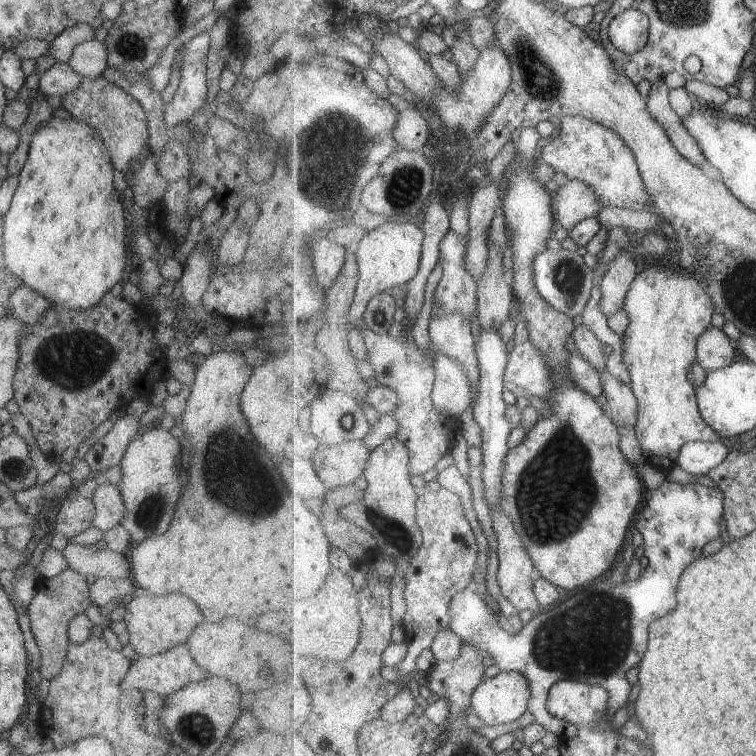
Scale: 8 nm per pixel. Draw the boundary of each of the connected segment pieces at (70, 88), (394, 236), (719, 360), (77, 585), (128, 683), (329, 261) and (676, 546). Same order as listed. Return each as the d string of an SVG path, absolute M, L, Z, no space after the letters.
M57 62L50 67L39 78L39 88L46 96L63 97L69 92L74 92L75 88L83 79L77 72L74 72L68 63Z
M414 219L400 224L388 221L368 232L357 252L361 277L355 302L348 313L349 319L352 320L351 325L355 326L367 318L369 304L376 295L396 286L407 287L409 282L417 277L421 271L426 237L425 229L417 226Z
M712 327L699 340L699 361L709 373L729 367L736 360L737 347L723 329Z
M66 568L58 575L39 580L36 596L27 606L31 620L31 631L41 652L41 678L53 679L62 670L69 642L69 622L76 615L84 613L91 602L89 579L79 572Z
M182 643L159 655L139 656L130 665L122 687L124 691L152 691L167 697L188 683L198 682L210 676L211 674L194 660L187 643Z
M320 240L316 252L316 275L327 294L342 274L347 263L347 248L332 240Z
M666 480L662 486L657 490L647 490L647 498L642 505L642 510L640 510L640 515L638 516L634 527L637 528L643 537L644 546L644 556L648 559L648 567L644 569L637 580L626 579L624 582L619 584L612 584L613 581L606 580L601 582L591 583L586 586L583 591L580 591L576 595L572 595L568 600L562 602L559 606L551 611L541 613L539 612L529 623L527 623L522 632L518 634L512 634L508 632L504 627L501 626L500 619L497 618L497 614L494 610L494 605L484 596L483 592L479 587L468 587L466 590L459 592L452 602L452 628L456 634L459 634L466 643L476 645L481 651L484 651L486 655L492 656L496 664L500 667L501 671L520 671L529 677L531 684L533 685L533 698L529 702L529 710L534 714L536 720L545 726L550 732L553 732L558 737L564 735L570 735L573 733L574 728L571 724L568 724L566 720L558 718L555 714L552 714L549 709L549 698L551 691L556 683L560 683L564 679L572 679L573 681L582 681L588 683L589 685L604 685L611 694L611 699L609 702L609 715L612 717L620 708L628 706L630 702L630 696L632 696L633 684L628 680L628 672L634 668L634 666L640 665L645 659L646 653L649 651L649 640L651 637L651 628L656 620L664 618L671 612L674 612L679 601L679 584L681 583L681 578L688 570L689 566L692 566L698 559L704 554L704 548L712 542L712 540L718 540L722 536L722 520L725 518L725 492L719 487L711 488L710 486L705 486L700 483L687 483L681 484L680 482L668 481Z

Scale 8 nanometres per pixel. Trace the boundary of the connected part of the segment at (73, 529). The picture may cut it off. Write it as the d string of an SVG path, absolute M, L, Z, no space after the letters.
M77 488L65 495L61 501L62 507L57 515L57 529L69 540L92 527L95 517L93 499L86 499L80 495Z

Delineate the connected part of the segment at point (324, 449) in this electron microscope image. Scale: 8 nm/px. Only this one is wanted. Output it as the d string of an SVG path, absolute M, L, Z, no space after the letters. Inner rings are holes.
M346 441L332 446L320 446L314 456L320 478L331 489L353 485L365 476L373 451L364 441Z

